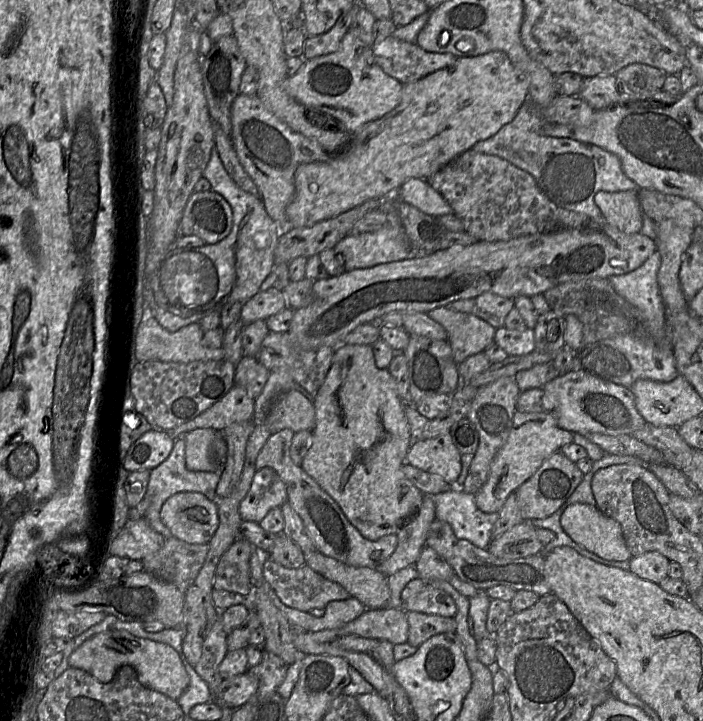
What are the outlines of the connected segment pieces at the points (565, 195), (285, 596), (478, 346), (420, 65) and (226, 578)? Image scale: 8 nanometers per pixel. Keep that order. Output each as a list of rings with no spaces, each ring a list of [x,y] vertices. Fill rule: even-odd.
[[[527,99],[515,118],[504,125],[494,136],[479,141],[473,150],[495,155],[531,174],[542,193],[557,206],[600,217],[602,212],[594,197],[599,191],[618,192],[639,190],[637,184],[623,171],[620,159],[603,148],[570,138],[549,137],[540,134],[545,121],[537,107]]]
[[[266,557],[263,576],[286,606],[303,612],[324,609],[332,601],[346,600],[352,597],[344,587],[323,577],[309,566],[290,569]]]
[[[446,306],[430,310],[427,315],[446,331],[452,357],[457,365],[483,352],[494,341],[496,329],[474,315],[454,311]]]
[[[389,36],[371,46],[374,62],[403,85],[452,66],[459,57],[452,53],[428,52],[416,43]]]
[[[246,539],[237,540],[220,558],[213,581],[214,590],[226,590],[246,597],[252,589],[250,575],[250,557],[254,546]]]

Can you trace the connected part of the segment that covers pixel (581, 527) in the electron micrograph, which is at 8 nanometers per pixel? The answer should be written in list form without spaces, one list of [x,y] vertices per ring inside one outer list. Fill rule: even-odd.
[[[571,504],[562,513],[560,524],[575,543],[605,560],[632,558],[621,525],[596,506]]]

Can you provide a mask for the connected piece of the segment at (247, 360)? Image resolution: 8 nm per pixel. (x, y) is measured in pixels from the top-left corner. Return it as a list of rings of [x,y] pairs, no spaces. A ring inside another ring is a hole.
[[[243,356],[235,365],[235,385],[244,387],[254,399],[262,392],[269,375],[270,370],[253,357]]]

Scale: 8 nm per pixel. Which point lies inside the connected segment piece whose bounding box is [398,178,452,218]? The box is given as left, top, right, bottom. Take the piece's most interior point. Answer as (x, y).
(417, 192)

